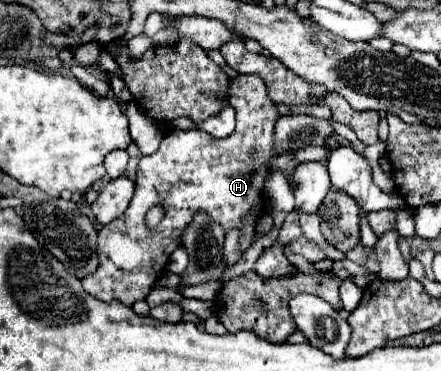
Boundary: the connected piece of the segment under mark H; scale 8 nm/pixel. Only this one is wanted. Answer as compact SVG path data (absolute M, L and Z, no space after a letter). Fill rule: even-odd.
M237 75L235 79L229 79L229 89L225 95L221 95L223 101L227 101L235 111L237 111L237 131L233 131L231 137L227 139L213 139L205 131L181 131L173 129L167 131L159 149L153 155L147 155L139 163L137 171L137 181L135 181L135 195L127 207L127 211L111 221L109 225L99 229L99 243L97 243L97 255L99 255L99 267L93 275L87 275L83 279L83 289L91 293L93 297L109 303L109 301L121 301L123 305L131 307L135 301L145 299L151 291L151 285L161 277L163 267L169 261L169 255L181 247L181 233L183 229L193 221L193 215L197 211L207 213L213 217L215 223L223 227L225 233L231 229L241 229L243 219L249 215L259 217L265 211L265 181L273 171L281 171L289 185L293 185L293 171L297 169L299 161L295 159L293 151L283 151L275 153L275 139L273 139L273 129L281 113L277 111L277 105L269 99L267 95L267 85L263 83L261 77L257 75ZM161 205L165 209L165 215L157 227L147 227L145 225L145 213ZM125 257L135 257L131 267L125 267L127 261Z

